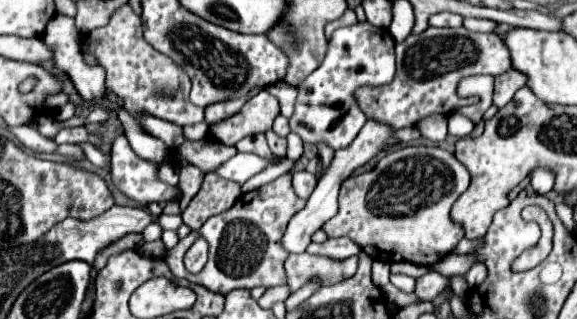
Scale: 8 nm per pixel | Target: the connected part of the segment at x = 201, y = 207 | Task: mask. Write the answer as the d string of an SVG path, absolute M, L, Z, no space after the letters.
M208 174L202 182L200 192L192 198L188 208L184 210L182 218L192 230L198 230L210 216L228 210L238 196L242 194L240 186L230 180L222 180L216 174Z

